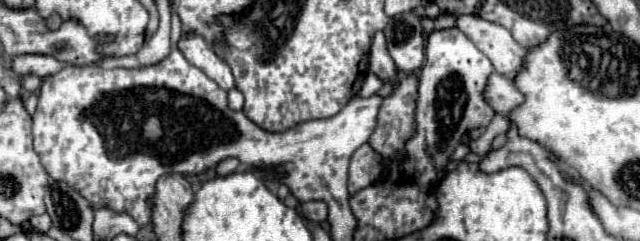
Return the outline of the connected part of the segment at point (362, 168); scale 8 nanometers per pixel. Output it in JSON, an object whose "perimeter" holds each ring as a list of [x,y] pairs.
{"perimeter":[[[367,143],[361,145],[353,157],[351,157],[351,165],[349,165],[349,193],[357,193],[363,187],[369,187],[381,173],[383,165],[381,165],[381,157],[379,153],[375,153]]]}

